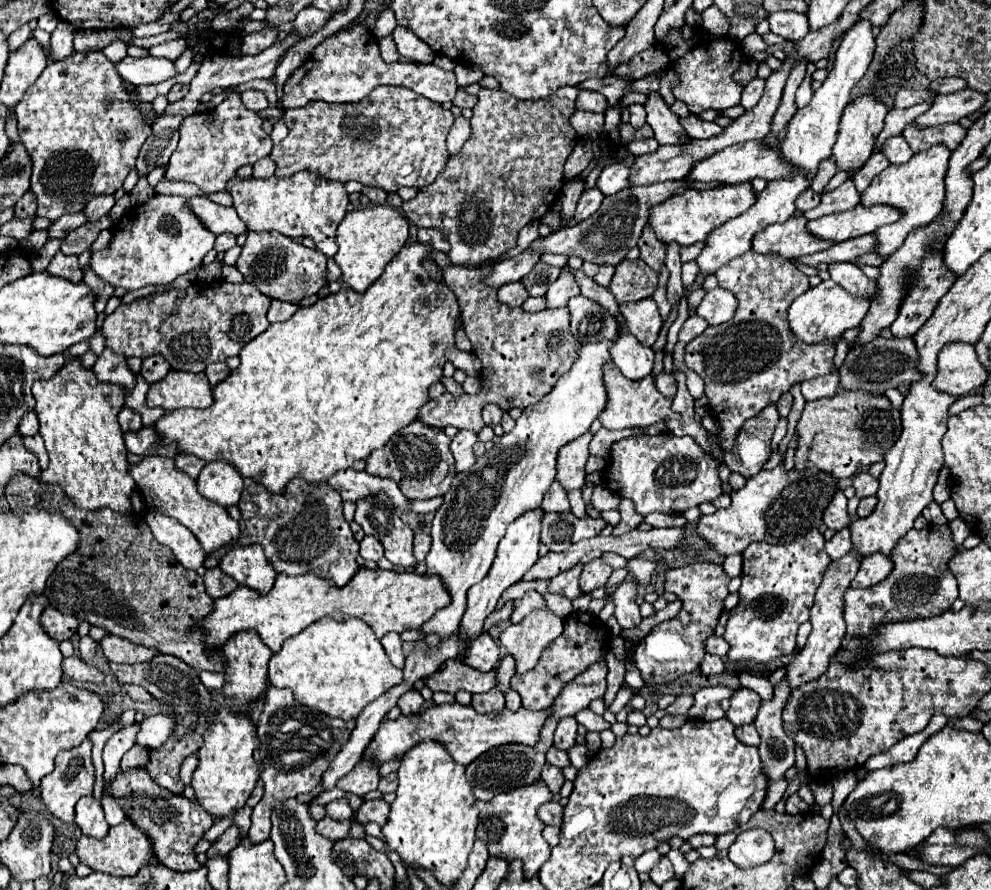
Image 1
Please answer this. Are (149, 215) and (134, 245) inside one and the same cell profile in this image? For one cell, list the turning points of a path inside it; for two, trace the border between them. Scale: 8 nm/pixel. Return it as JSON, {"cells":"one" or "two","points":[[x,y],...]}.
{"cells":"one","points":[[142,221]]}

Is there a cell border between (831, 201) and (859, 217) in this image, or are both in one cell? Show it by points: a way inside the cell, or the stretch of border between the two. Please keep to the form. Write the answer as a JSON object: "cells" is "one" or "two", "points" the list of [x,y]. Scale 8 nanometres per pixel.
{"cells":"two","points":[[809,221],[817,220],[822,218],[822,216],[829,216],[830,214],[847,212],[860,205]]}

